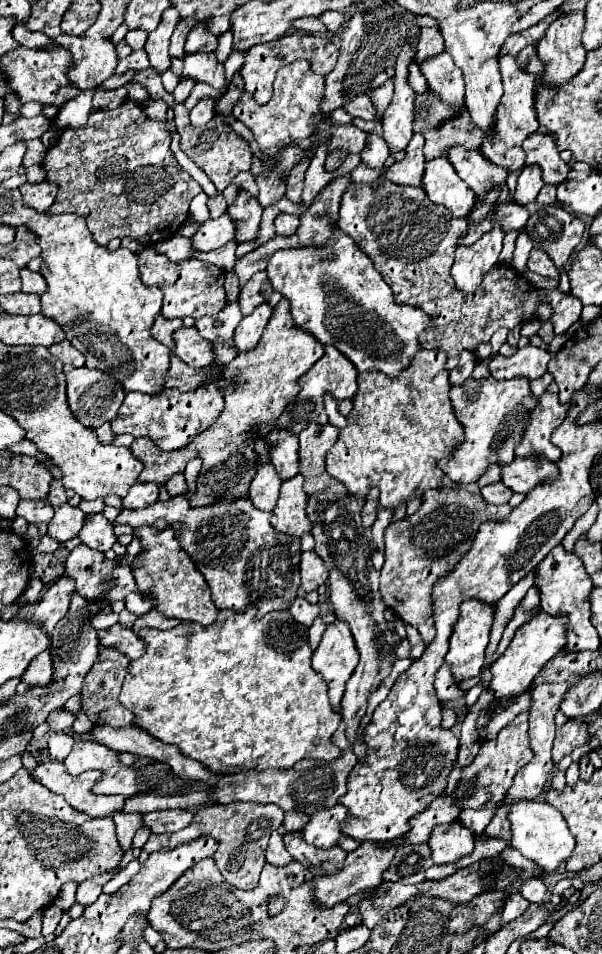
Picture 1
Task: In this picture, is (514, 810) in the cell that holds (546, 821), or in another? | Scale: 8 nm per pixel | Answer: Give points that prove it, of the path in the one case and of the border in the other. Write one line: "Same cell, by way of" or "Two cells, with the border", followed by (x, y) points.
Same cell, by way of (530, 820)

